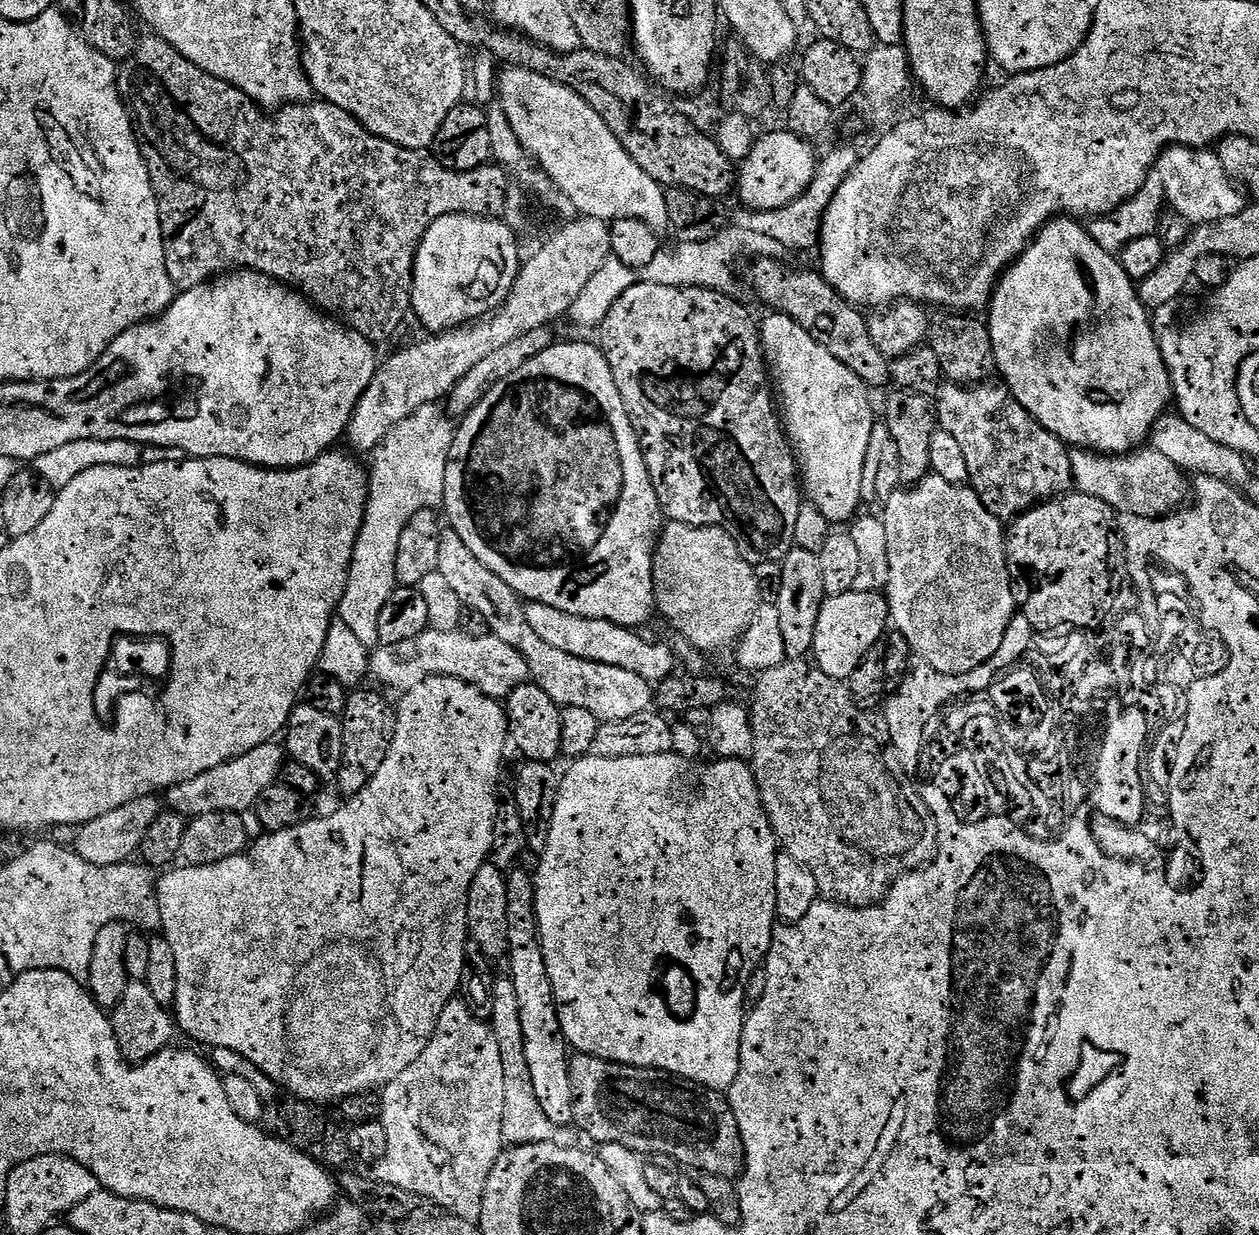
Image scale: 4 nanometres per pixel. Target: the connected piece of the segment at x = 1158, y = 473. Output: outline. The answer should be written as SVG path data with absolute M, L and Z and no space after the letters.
M1151 446L1123 454L1069 447L1068 457L1075 491L1090 494L1090 498L1102 498L1102 502L1109 504L1121 517L1157 520L1160 516L1169 516L1177 511L1189 499L1189 477L1178 466L1174 466L1166 454L1158 454Z

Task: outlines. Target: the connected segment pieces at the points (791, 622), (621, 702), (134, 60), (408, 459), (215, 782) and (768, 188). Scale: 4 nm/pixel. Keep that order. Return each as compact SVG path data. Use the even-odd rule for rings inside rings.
M793 547L782 562L780 597L774 601L782 622L782 642L786 642L787 659L802 660L811 653L814 630L818 626L818 614L825 599L819 555Z
M450 526L445 527L440 534L436 571L442 574L442 578L446 578L446 583L454 589L454 594L458 594L465 609L469 613L477 612L488 623L487 631L491 635L514 646L514 650L518 650L518 654L522 654L522 658L528 664L531 683L546 690L546 694L550 694L550 698L554 703L559 704L561 709L590 710L590 714L597 716L603 723L613 724L622 722L626 718L634 718L634 714L642 714L653 707L654 688L646 678L642 678L638 674L630 674L630 670L622 670L618 666L606 666L598 662L590 662L586 658L574 658L574 654L570 654L566 650L557 650L556 647L549 646L547 642L542 642L542 638L538 638L538 634L534 634L530 622L526 622L525 601L522 597L514 590L510 590L510 586L506 586L506 582L502 582L502 578L498 578L498 574L494 574L486 566L482 566L482 562L478 562L478 558L474 558L470 546L466 546L466 542L462 542L462 538L458 538L458 534Z
M148 34L145 40L143 37L127 61L119 65L119 69L121 83L127 88L130 103L134 106L136 124L140 125L138 139L139 144L143 145L141 156L152 167L155 179L153 189L160 202L160 220L166 220L166 226L174 226L174 222L168 220L188 220L190 208L192 212L200 210L200 240L202 236L210 236L210 244L218 248L218 240L214 240L214 236L220 236L216 258L222 258L222 264L218 266L228 266L230 262L230 272L247 270L272 276L311 300L321 312L373 342L390 339L399 330L400 323L412 312L412 275L416 269L416 255L429 226L443 216L496 218L503 210L504 195L510 185L510 180L504 177L506 172L503 167L489 162L467 173L455 172L453 168L442 166L442 162L438 162L431 151L403 148L383 140L381 136L365 130L346 110L319 98L305 105L285 104L277 114L269 114L246 94L242 94L242 90L206 74L206 70L194 66L194 62L182 58L182 54L178 54L178 50L174 50L174 46L167 44L158 34ZM166 210L182 210L182 216L174 216L176 212L168 216Z
M428 404L425 407L420 407L409 418L406 418L398 426L394 426L394 430L390 430L390 434L386 434L386 438L377 446L376 451L371 453L372 468L367 469L368 474L368 505L364 507L364 521L362 522L362 530L358 534L358 542L354 546L354 558L350 562L350 574L346 582L346 590L342 594L342 602L338 609L338 619L346 622L346 626L350 626L350 630L358 637L358 642L362 642L362 646L366 646L370 650L375 650L380 647L380 639L378 638L378 617L382 614L382 606L386 606L386 602L390 602L390 594L394 594L394 590L398 587L396 583L396 563L398 562L398 538L402 538L402 530L408 528L410 518L414 518L414 514L418 514L422 510L431 508L439 509L444 502L444 493L446 488L446 466L448 455L453 448L456 426L453 419L448 416L447 411L436 404Z
M269 742L262 746L254 746L254 750L230 762L222 762L222 766L214 766L214 770L206 770L206 774L190 778L190 782L182 782L167 789L167 807L185 818L215 812L241 813L255 809L262 790L281 779L280 771L284 768L284 760L286 761L286 752L279 743Z
M789 130L761 135L738 170L736 190L740 192L741 203L749 209L770 211L801 196L810 187L819 163L813 146L811 141Z

